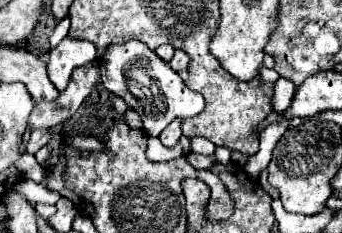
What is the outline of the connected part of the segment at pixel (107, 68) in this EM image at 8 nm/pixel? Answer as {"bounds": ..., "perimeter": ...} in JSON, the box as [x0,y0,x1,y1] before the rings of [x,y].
{"bounds":[100,39,204,135],"perimeter":[[[138,39],[106,47],[100,59],[100,71],[104,87],[122,97],[140,115],[148,135],[158,135],[176,117],[194,117],[204,109],[204,97],[188,89],[180,75]]]}

